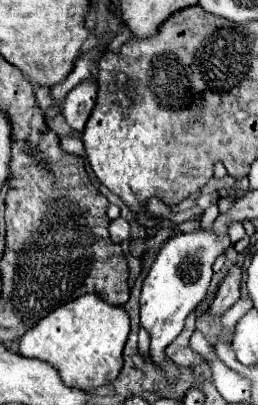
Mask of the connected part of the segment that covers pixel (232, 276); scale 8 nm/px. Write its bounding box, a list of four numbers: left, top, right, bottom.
[208,264,242,318]

